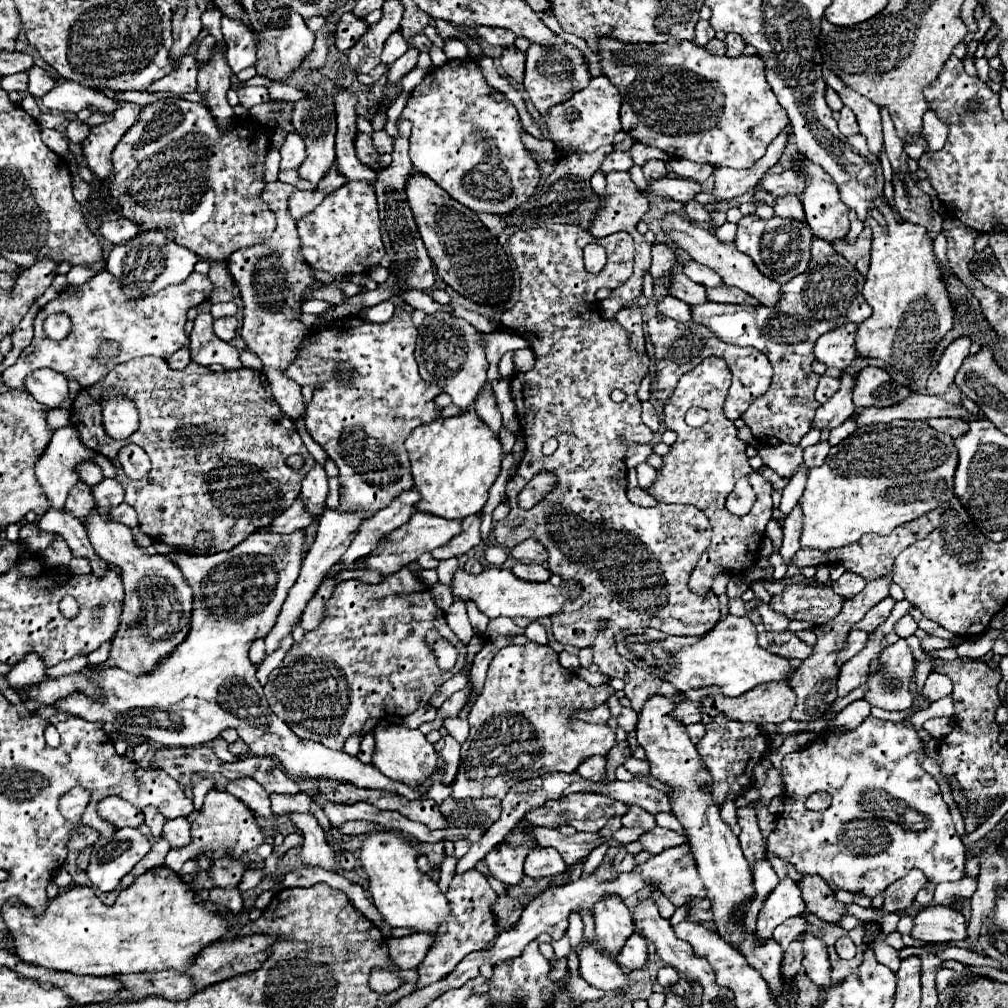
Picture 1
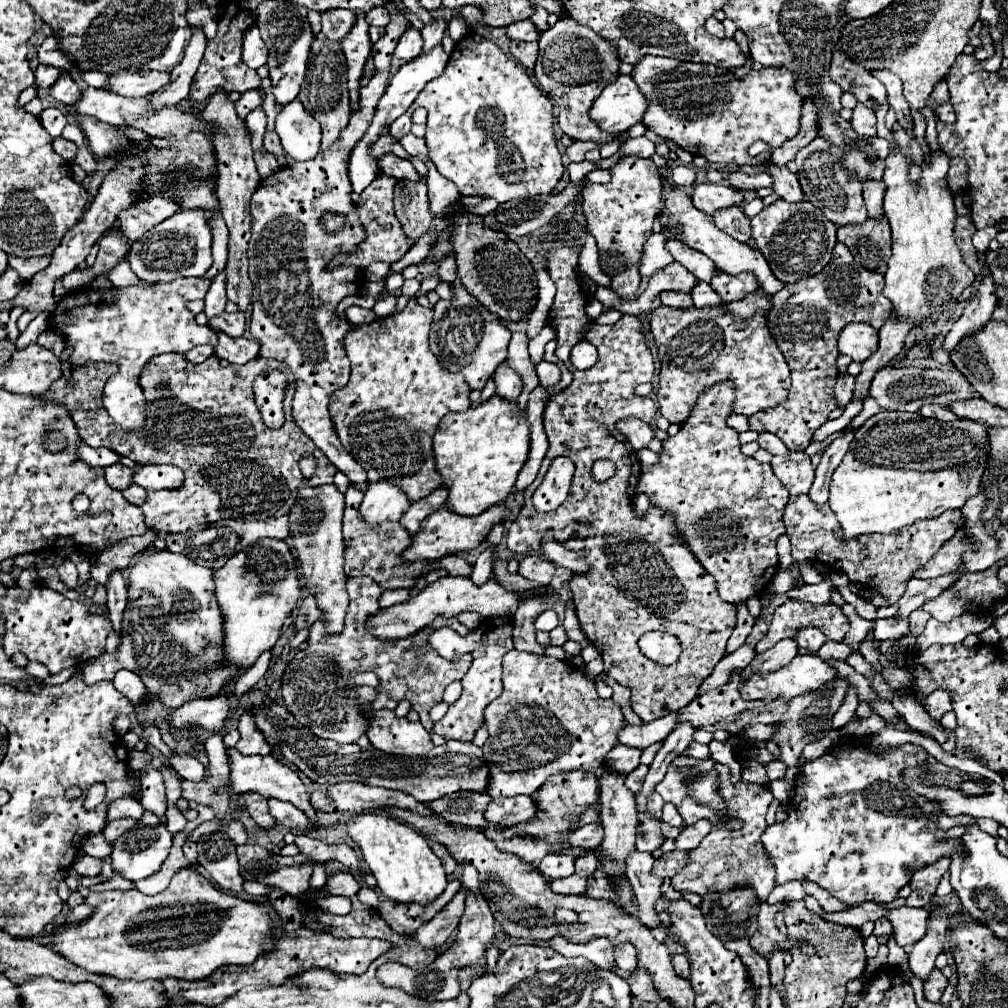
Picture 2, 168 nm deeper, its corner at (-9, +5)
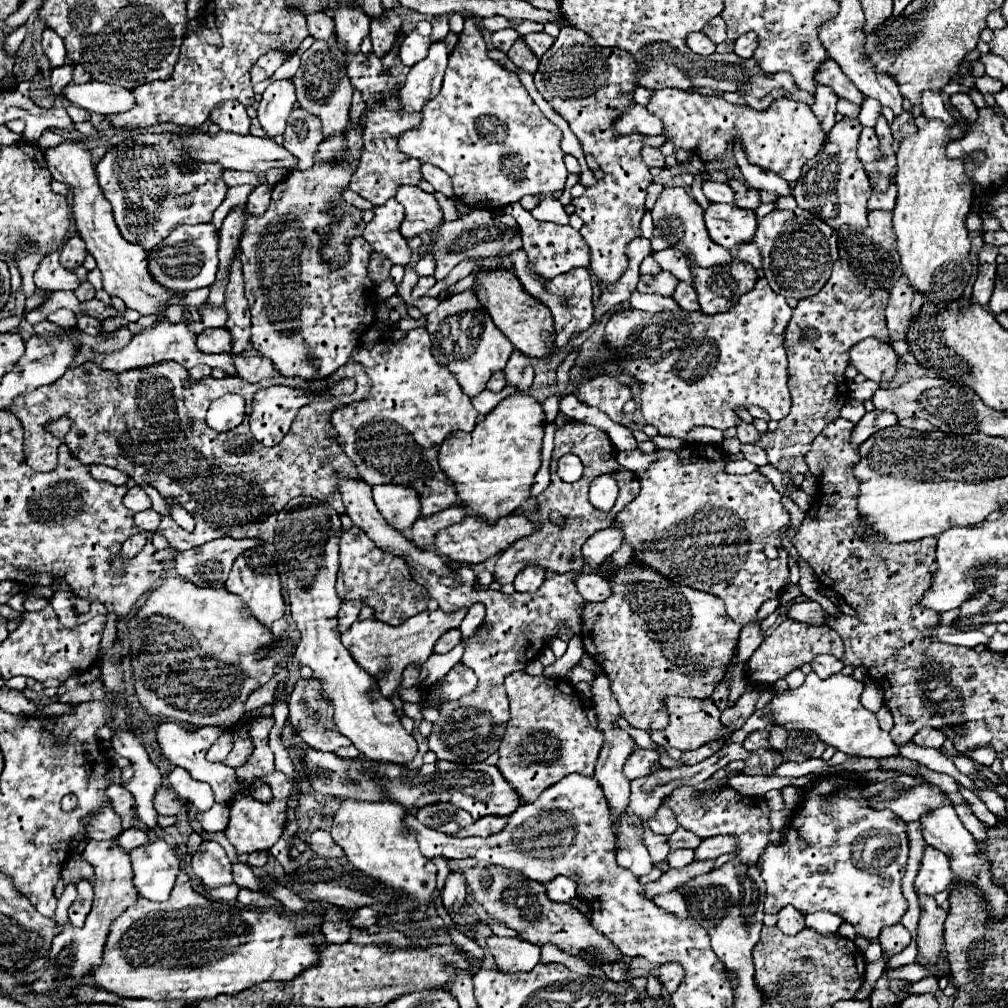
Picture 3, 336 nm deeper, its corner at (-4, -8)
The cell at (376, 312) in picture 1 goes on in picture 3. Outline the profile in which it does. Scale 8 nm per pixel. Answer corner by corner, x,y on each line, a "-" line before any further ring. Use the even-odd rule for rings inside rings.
421,277
419,283
417,283
415,289
413,289
413,297
423,297
435,283
437,283
435,277

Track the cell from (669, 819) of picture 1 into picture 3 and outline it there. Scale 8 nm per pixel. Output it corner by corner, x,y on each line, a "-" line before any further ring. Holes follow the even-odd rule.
661,805
657,809
657,813
651,819
647,819
647,825
653,833
661,833
661,835
671,835
679,827
675,813
669,811
669,807
665,807
665,805

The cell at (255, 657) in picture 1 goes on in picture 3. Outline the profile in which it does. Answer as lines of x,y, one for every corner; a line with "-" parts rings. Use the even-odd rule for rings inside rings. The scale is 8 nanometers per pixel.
159,785
153,803
161,815
177,815
185,807
185,803
181,803
181,799
177,795
169,793
167,785

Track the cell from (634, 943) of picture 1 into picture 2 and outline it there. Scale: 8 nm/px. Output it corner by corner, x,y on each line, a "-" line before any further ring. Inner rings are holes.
628,942
618,944
618,946
616,946
616,962
618,962
618,968
622,968
622,970
632,970
632,968
636,966
636,962
638,962
638,958
636,958
636,948
630,946

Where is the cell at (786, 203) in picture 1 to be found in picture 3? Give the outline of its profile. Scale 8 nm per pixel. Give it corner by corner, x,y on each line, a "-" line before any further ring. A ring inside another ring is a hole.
735,143
733,147
733,153
735,153
735,161
737,161
737,167
741,169
743,177
745,177
745,183
753,189
759,189
759,191
775,191
779,195
791,195
791,189
789,189
789,183
785,179
781,179
779,175
773,175
753,163
749,163
743,147
739,143

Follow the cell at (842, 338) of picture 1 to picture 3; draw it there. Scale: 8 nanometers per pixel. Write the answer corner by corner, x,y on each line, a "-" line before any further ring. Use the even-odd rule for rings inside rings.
865,339
857,343
857,347
853,347
851,365
855,365
867,379
887,383
897,373
897,353
889,343

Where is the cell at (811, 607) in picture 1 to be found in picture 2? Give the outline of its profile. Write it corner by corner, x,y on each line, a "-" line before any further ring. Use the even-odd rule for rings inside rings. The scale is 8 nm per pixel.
786,600
774,610
770,628
766,636
756,644
756,652
764,652
782,638
792,638
794,632
802,626
818,626
830,640
842,640
848,632
848,618
840,606
828,604
810,604
800,600

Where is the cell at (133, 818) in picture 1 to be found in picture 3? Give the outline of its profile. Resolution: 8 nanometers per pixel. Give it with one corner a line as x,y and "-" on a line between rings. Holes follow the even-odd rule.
103,807
95,815
91,815
89,823
85,825
85,831
87,831
87,839
93,841
115,839
123,831
121,817
111,807

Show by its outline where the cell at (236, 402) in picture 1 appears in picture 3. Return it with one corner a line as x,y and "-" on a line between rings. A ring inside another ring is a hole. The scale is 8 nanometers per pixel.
353,359
337,369
333,377
355,379
357,391
345,395
345,399
333,401
323,401
323,395
315,395
313,403
299,411
283,441
273,447
257,443
249,431
247,419
227,433
217,433
205,423
205,413
213,399
223,397
225,393
239,393
247,401
253,401
255,393
261,391
261,383
253,385
229,375
223,379
205,377
195,381
185,377
185,367
173,361
123,373
85,363
69,369
57,383
17,397
7,411
11,411
23,425
23,451
31,469
45,471
45,461
39,461
39,457
43,457
45,447
55,441
45,425
65,415
75,421
65,437
65,445
83,465
95,463
121,469
137,485
151,485
163,499
173,499
189,513
195,513
197,527
193,533
183,531
171,517
163,517
157,533
167,537
171,547
185,551
219,537
251,537
271,543
277,521
275,515
293,497
309,495
321,503
333,505
337,513
343,513
345,507
339,493
339,481
361,479
357,467
345,455
343,445
335,435
337,431
331,425
331,413
349,403
367,399
371,381
363,365

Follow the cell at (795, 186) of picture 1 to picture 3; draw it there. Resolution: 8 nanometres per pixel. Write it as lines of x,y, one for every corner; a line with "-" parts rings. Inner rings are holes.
705,179
703,181
703,191
713,203
733,203
733,189
727,183

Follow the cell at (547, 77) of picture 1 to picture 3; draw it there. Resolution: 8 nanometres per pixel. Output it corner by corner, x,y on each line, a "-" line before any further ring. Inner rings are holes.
563,27
559,37
555,39
553,47
549,49
549,55
541,57
539,69
535,73
537,91
565,121
569,121
571,131
577,135
577,139
583,145
583,151
595,155
599,167
605,173
605,177
599,180
597,185
587,188
581,197
574,198
571,203
575,205
575,213
585,221
581,235
591,247
589,271
593,273
593,277
597,277
599,281
603,281
607,285
615,283
623,275
623,271
627,269
625,247
629,245
629,241
633,241
635,237
641,235
639,223
641,223
641,217
645,215
645,191
653,181
649,167
641,159
643,135
639,135
639,133
619,135
613,131
613,123
625,113
627,107
635,105
633,93
639,85
637,83
637,71
639,71
639,65
629,55
629,51
623,51
617,47
601,47
587,33
583,33
575,27

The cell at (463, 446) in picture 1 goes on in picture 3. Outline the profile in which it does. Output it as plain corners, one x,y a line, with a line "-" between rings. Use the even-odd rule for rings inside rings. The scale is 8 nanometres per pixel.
513,393
507,399
503,399
471,433
459,433
455,431
445,439
439,451
439,465
449,473
449,479
455,481
455,489
459,495
461,505
467,507
469,515
483,517
487,521
497,521
499,517
505,517
513,513
517,507
523,505
523,501
529,499
531,487
535,483
535,475
541,467
541,447
543,447
543,429
545,423
545,411
539,401
535,401
531,395

